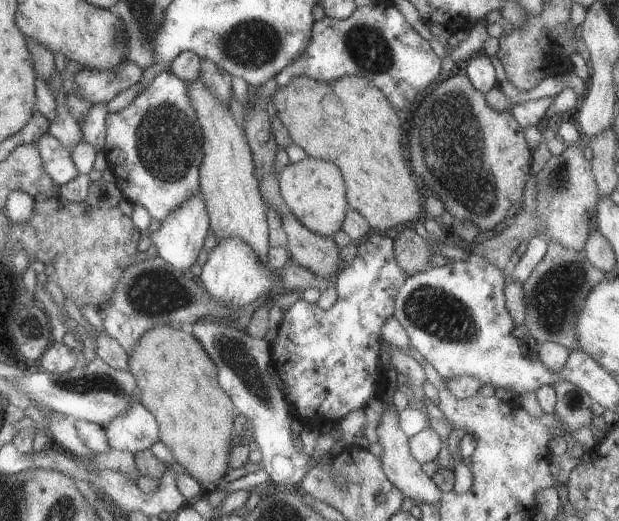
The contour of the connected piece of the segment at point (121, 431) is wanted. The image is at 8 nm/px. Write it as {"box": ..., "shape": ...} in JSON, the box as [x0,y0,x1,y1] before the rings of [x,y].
{"box":[107,393,159,454],"shape":[[[140,393],[129,408],[109,422],[107,439],[110,448],[136,454],[150,448],[159,439],[159,426],[149,410],[141,403]]]}

